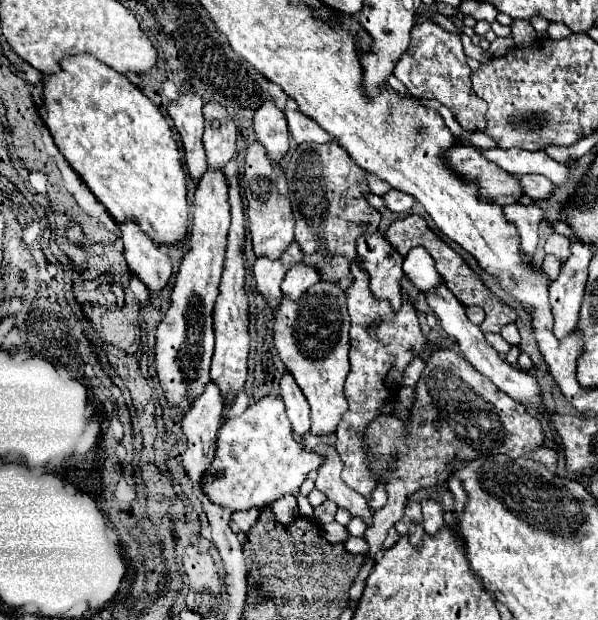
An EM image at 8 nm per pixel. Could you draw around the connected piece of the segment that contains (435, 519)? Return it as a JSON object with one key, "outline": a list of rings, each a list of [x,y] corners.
{"outline":[[[423,500],[421,506],[423,506],[423,518],[425,518],[425,532],[435,534],[437,530],[443,528],[443,510],[435,500]]]}

